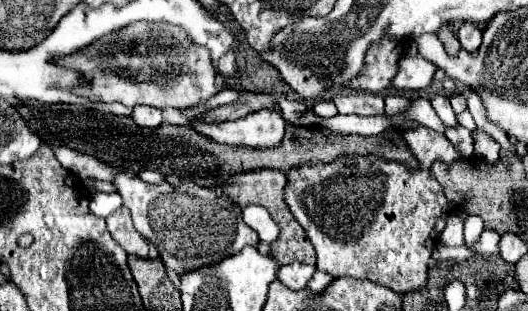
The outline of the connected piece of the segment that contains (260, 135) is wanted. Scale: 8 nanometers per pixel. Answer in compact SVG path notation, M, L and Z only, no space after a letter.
M259 110L233 122L193 122L195 132L227 146L273 148L283 138L283 118L275 110Z

